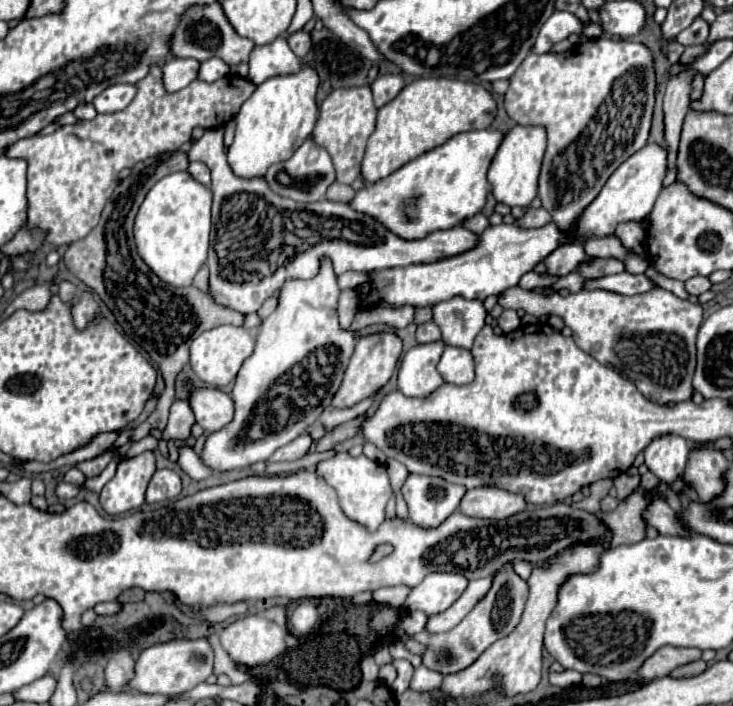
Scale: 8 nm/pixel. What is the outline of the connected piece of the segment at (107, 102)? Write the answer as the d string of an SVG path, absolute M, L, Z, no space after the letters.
M114 84L96 96L92 100L92 106L96 108L98 114L112 114L124 110L134 96L136 96L134 84Z

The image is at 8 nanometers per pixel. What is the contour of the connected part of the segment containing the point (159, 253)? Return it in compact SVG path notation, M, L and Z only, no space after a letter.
M174 172L156 182L146 194L134 222L134 238L140 258L150 270L172 286L190 286L192 278L206 262L210 236L212 192L196 182L188 172Z

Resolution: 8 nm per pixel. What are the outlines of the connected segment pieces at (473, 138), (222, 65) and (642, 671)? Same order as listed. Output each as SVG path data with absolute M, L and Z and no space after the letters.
M492 128L456 134L446 144L414 158L394 174L374 184L366 182L348 204L402 240L422 240L436 230L460 226L486 204L490 192L486 172L502 138L504 134Z
M210 58L208 62L202 62L198 78L204 82L214 82L218 78L224 78L230 74L230 66L222 58Z
M662 646L656 650L650 658L644 660L644 664L636 670L636 674L644 680L656 680L668 676L676 666L694 662L702 656L702 650L696 648L674 648L674 646Z

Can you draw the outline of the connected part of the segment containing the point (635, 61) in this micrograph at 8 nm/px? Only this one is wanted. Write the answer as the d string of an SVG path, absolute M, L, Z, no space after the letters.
M606 36L592 38L590 42L578 44L562 54L548 52L540 56L530 52L510 78L510 88L504 100L506 112L518 124L542 124L548 130L548 148L540 172L538 196L542 208L550 212L552 220L562 230L568 230L576 222L580 210L596 198L608 176L646 144L654 108L654 90L656 82L648 48Z

